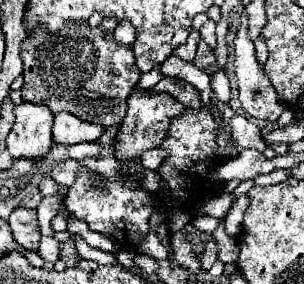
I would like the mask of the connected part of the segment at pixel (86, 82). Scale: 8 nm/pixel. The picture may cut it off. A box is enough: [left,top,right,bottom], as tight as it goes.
[20,22,138,128]

